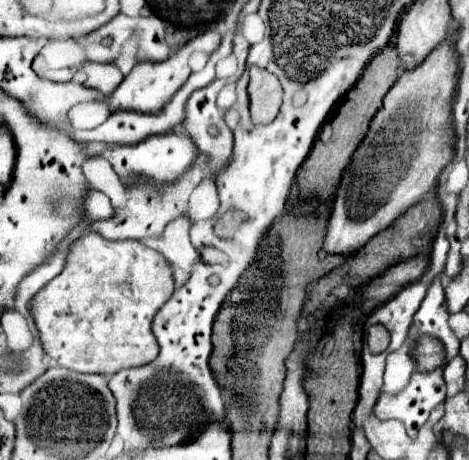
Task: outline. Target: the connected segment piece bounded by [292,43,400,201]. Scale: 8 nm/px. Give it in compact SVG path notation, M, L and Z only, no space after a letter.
M388 43L364 69L364 73L360 75L358 83L346 93L346 97L342 99L338 113L322 127L322 131L318 133L314 147L304 163L304 171L302 177L298 179L298 193L292 193L292 201L296 199L308 199L310 195L318 195L320 199L330 199L340 183L340 175L344 171L344 167L350 163L352 153L356 151L356 147L360 145L360 141L364 139L366 131L368 131L368 123L370 119L376 115L376 111L380 109L380 103L384 99L384 95L390 91L390 87L394 85L394 81L398 79L398 69L400 69L400 57L396 55L396 47L394 43Z

